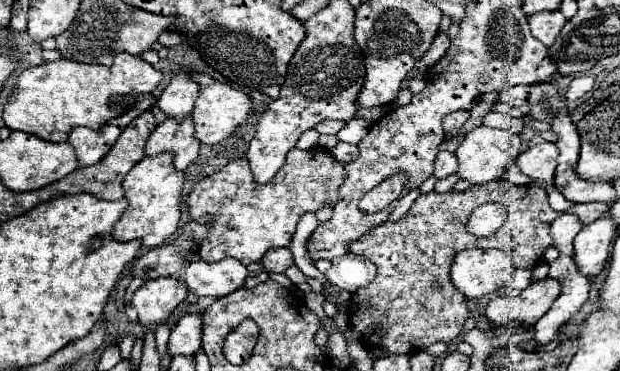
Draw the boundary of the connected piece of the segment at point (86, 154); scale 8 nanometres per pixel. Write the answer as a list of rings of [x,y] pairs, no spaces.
[[[153,95],[141,97],[141,101],[129,113],[109,121],[109,125],[105,125],[105,129],[99,129],[99,131],[93,131],[89,127],[75,127],[69,133],[67,141],[75,149],[79,167],[89,167],[93,163],[99,163],[107,155],[107,151],[113,147],[113,143],[119,139],[119,131],[125,129],[135,117],[139,117],[139,113],[149,111],[153,103],[155,103]]]

